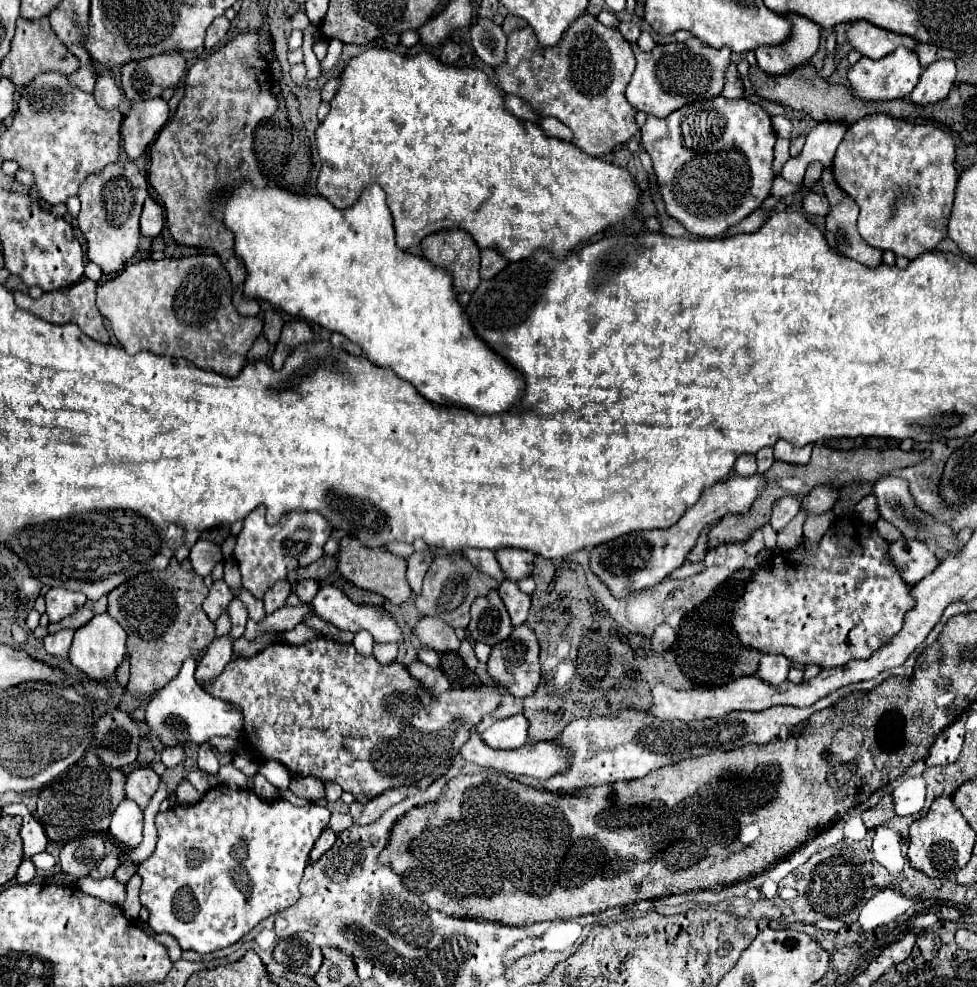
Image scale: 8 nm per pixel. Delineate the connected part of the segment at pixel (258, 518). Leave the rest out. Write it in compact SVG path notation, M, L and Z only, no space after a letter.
M258 506L244 518L244 528L236 538L234 558L242 574L242 586L248 588L256 598L262 598L264 592L278 580L298 566L308 566L324 556L324 544L334 532L334 526L322 518L318 512L290 512L284 514L280 522L268 526L264 520L264 506Z

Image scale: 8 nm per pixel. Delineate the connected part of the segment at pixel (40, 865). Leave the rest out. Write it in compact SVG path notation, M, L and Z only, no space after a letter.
M40 852L30 858L38 870L50 870L54 866L54 858L48 852Z

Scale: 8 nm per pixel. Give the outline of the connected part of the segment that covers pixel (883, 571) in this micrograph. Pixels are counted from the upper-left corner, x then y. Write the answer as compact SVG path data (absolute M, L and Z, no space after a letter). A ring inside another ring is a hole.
M856 516L838 518L820 542L802 540L796 548L772 554L768 566L752 570L742 596L734 602L730 614L732 634L742 648L764 654L782 654L790 662L816 664L820 668L844 666L854 658L870 658L874 650L892 640L904 624L904 614L912 610L914 596L900 576L888 554L886 542L874 524L866 524Z

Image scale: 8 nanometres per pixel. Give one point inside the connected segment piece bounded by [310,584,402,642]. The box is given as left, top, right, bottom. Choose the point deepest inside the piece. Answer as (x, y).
(331, 604)

